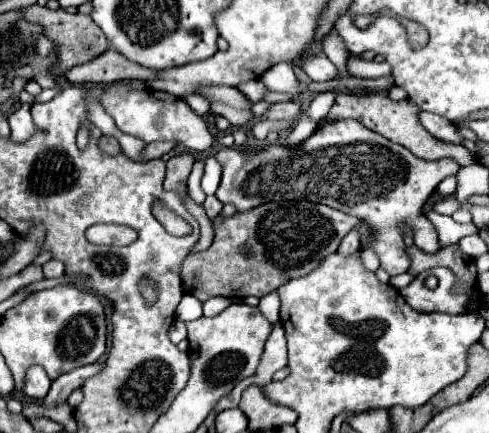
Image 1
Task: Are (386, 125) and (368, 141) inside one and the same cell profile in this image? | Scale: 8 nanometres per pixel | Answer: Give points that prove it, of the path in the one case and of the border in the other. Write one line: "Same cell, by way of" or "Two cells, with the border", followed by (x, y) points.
Two cells, with the border (334, 123), (347, 119), (359, 120), (360, 124), (369, 128), (372, 132), (376, 132), (376, 134), (391, 140), (391, 143), (401, 144), (414, 154)

